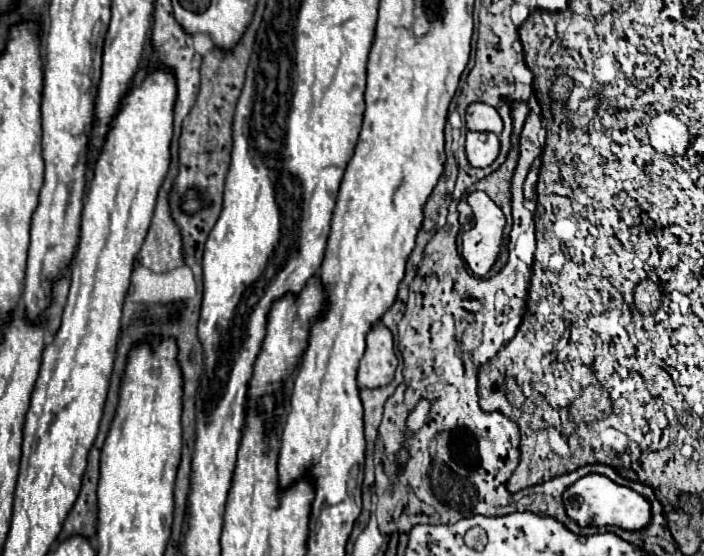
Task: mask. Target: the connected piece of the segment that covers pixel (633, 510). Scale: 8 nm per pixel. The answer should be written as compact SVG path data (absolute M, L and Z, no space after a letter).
M586 475L578 479L572 487L564 493L564 505L570 519L574 519L580 527L586 525L614 525L628 531L640 531L650 525L652 519L652 507L650 503L632 491L630 487L616 485L604 475Z

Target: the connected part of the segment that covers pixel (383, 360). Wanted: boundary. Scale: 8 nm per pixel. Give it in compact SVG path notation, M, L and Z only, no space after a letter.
M374 325L366 337L366 353L360 361L358 383L368 389L378 389L394 381L398 357L394 353L392 333L382 325Z

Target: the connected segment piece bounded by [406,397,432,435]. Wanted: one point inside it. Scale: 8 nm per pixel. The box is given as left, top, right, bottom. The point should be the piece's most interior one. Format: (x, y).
(417, 417)

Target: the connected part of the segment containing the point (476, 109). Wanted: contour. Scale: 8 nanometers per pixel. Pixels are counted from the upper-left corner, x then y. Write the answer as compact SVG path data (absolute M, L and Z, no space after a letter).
M472 103L466 109L466 127L470 131L492 131L502 133L502 119L498 111L486 103Z

